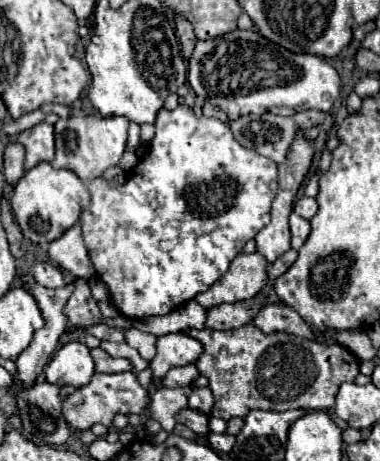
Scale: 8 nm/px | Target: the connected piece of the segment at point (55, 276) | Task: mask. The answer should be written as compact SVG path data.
M36 263L34 265L34 279L36 283L44 285L44 287L64 287L64 279L60 269L56 269L52 263Z

